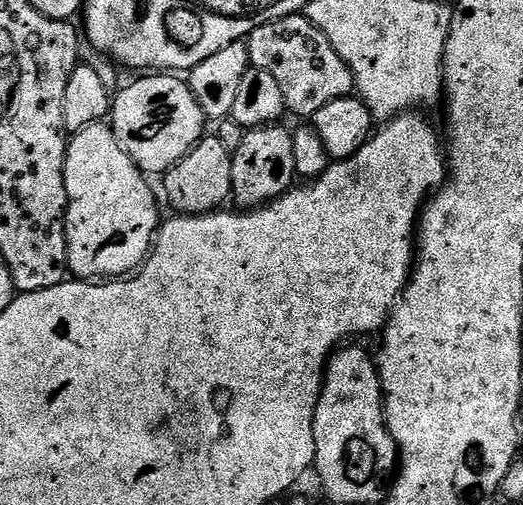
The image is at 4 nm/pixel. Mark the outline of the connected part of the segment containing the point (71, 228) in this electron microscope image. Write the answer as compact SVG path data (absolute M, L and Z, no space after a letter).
M95 122L68 138L68 151L64 157L64 179L66 180L66 196L68 197L68 211L64 217L64 231L66 232L66 244L68 245L68 269L71 277L76 280L119 280L139 270L151 251L157 229L162 221L162 215L160 215L159 208L156 207L155 196L148 194L149 179L143 170L137 168L134 160L130 160L130 156L122 148L122 144L118 144L118 136L114 136L111 125L104 122Z

